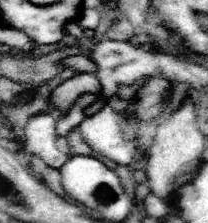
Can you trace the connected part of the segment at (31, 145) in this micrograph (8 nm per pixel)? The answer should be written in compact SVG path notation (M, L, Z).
M51 115L29 119L25 125L25 153L41 157L53 169L59 169L69 159L55 145L55 119Z

